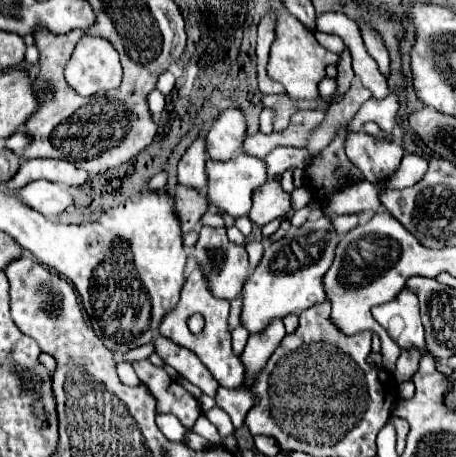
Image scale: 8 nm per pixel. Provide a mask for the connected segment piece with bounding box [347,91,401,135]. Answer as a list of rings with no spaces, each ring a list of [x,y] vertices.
[[[393,91],[387,99],[383,101],[367,101],[361,105],[361,109],[357,111],[357,115],[353,117],[353,121],[347,125],[347,135],[361,131],[361,127],[367,121],[375,121],[385,133],[391,133],[397,125],[397,113],[399,113],[401,101],[399,101],[399,93]]]

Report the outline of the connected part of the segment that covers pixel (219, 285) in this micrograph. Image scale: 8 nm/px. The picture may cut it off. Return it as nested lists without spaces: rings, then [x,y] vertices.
[[[201,227],[199,231],[199,241],[195,245],[195,259],[197,265],[201,265],[201,269],[205,271],[205,277],[209,279],[209,287],[211,293],[215,297],[221,299],[235,299],[237,295],[241,295],[243,289],[243,279],[247,279],[247,275],[251,275],[249,269],[249,259],[247,259],[247,251],[241,245],[235,245],[227,239],[225,235],[225,227],[215,229],[215,227]]]

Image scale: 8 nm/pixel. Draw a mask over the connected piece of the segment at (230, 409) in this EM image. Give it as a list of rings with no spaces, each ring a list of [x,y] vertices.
[[[219,386],[217,389],[217,395],[215,395],[215,403],[225,409],[235,425],[235,429],[239,429],[245,421],[245,413],[253,406],[251,401],[251,393],[247,391],[247,387],[241,387],[241,389],[227,389]]]

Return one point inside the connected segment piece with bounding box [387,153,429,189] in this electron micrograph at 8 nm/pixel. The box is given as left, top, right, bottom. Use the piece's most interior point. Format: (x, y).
(413, 167)

